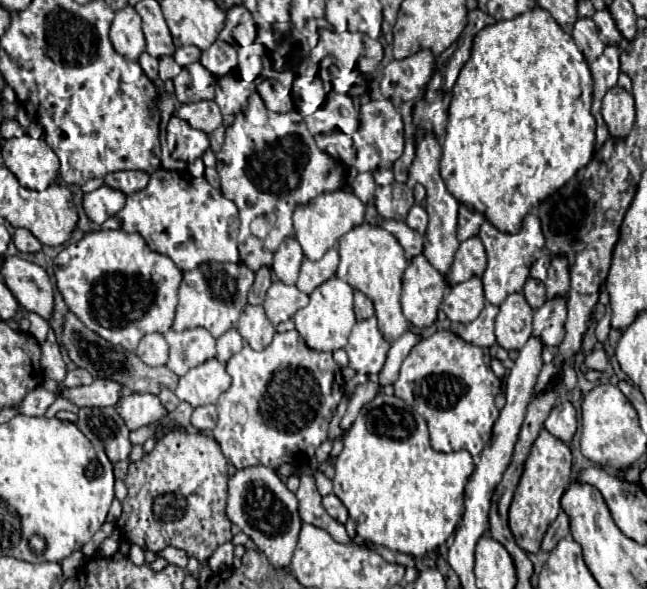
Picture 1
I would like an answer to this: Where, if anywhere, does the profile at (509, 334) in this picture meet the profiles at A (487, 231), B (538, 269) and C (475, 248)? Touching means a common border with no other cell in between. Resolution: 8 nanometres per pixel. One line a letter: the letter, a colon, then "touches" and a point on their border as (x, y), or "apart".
A: touches (508, 295)
B: apart
C: apart

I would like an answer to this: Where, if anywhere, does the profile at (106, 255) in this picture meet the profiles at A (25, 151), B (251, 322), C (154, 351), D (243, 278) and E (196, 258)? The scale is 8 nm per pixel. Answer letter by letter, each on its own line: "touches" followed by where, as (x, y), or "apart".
A: apart
B: apart
C: touches (147, 334)
D: touches (177, 299)
E: touches (153, 250)

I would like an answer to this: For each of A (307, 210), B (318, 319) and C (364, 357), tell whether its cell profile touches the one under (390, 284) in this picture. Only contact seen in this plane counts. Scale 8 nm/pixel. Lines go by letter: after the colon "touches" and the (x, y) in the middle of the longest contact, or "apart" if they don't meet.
A: touches (347, 232)
B: touches (345, 281)
C: touches (380, 330)

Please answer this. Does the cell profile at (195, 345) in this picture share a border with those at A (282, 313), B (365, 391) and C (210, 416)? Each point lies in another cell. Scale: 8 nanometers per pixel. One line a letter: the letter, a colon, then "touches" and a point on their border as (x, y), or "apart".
A: apart
B: apart
C: apart

